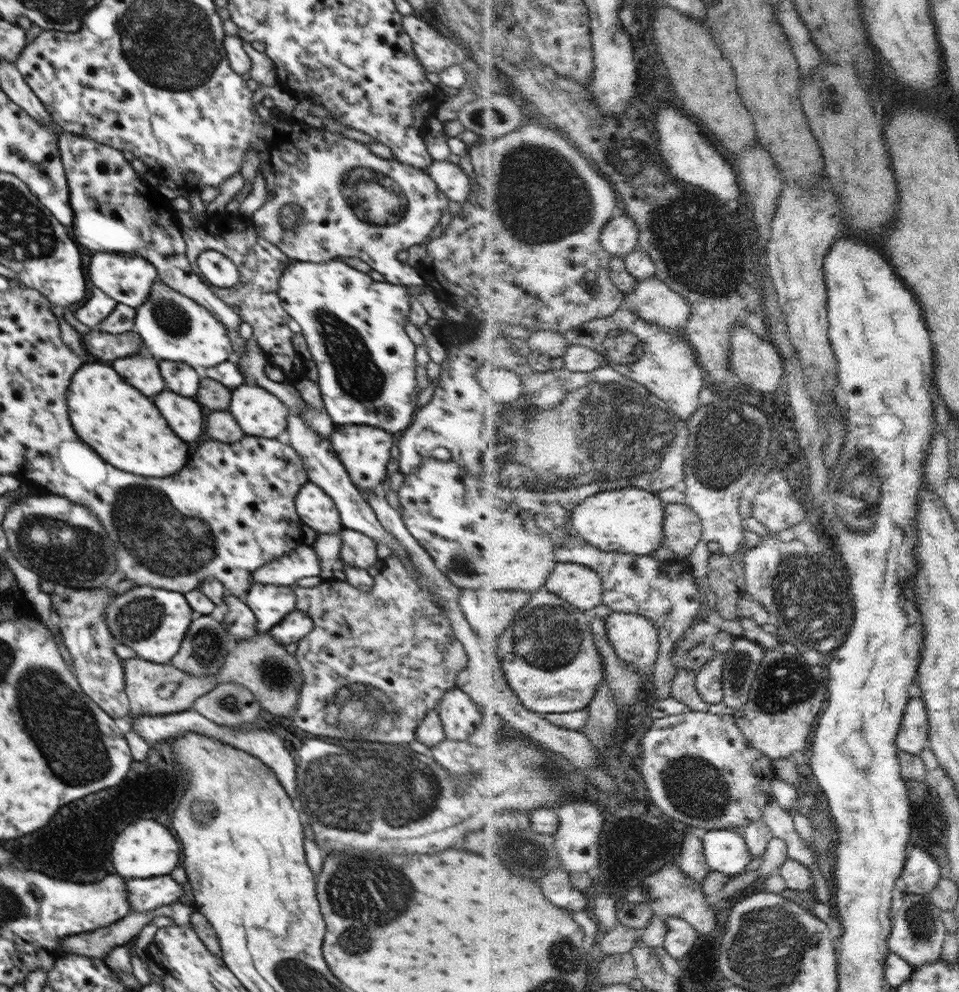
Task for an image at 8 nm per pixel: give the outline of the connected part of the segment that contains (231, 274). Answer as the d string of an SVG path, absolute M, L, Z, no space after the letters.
M217 250L202 251L198 255L197 266L206 282L221 289L233 287L240 281L238 268Z

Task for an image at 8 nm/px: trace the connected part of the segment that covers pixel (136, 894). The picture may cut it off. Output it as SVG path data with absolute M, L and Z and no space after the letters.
M168 874L161 877L125 879L131 910L148 912L172 904L182 896L183 888Z

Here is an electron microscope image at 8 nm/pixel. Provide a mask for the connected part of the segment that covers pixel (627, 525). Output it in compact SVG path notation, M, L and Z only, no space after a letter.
M628 487L606 490L576 507L575 523L580 534L605 551L654 556L665 543L667 509L659 493Z

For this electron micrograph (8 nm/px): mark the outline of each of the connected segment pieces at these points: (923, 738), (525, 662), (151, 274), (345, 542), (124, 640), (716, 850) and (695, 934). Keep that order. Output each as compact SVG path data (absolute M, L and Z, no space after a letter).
M912 696L899 734L899 749L920 756L928 747L928 706L923 697Z
M548 587L535 592L532 600L522 610L522 614L515 618L510 628L506 629L501 636L499 655L511 684L510 691L520 696L530 710L536 710L544 715L589 709L598 695L600 684L607 676L607 663L594 640L591 613L559 594L554 594Z
M116 252L94 254L90 260L90 268L88 268L90 280L96 288L100 288L110 298L136 309L150 296L152 285L158 280L157 271L152 263L137 254L122 254L122 256L118 254Z
M342 529L339 534L341 549L339 558L344 566L367 569L379 560L373 538L357 530Z
M134 586L108 601L105 617L116 643L126 644L141 659L170 664L195 614L184 593L151 586Z
M712 830L705 837L705 849L710 866L730 876L739 876L754 860L745 834L734 830Z
M670 916L666 921L669 924L669 933L664 944L664 952L676 959L684 958L694 948L701 934L691 922L680 916Z

